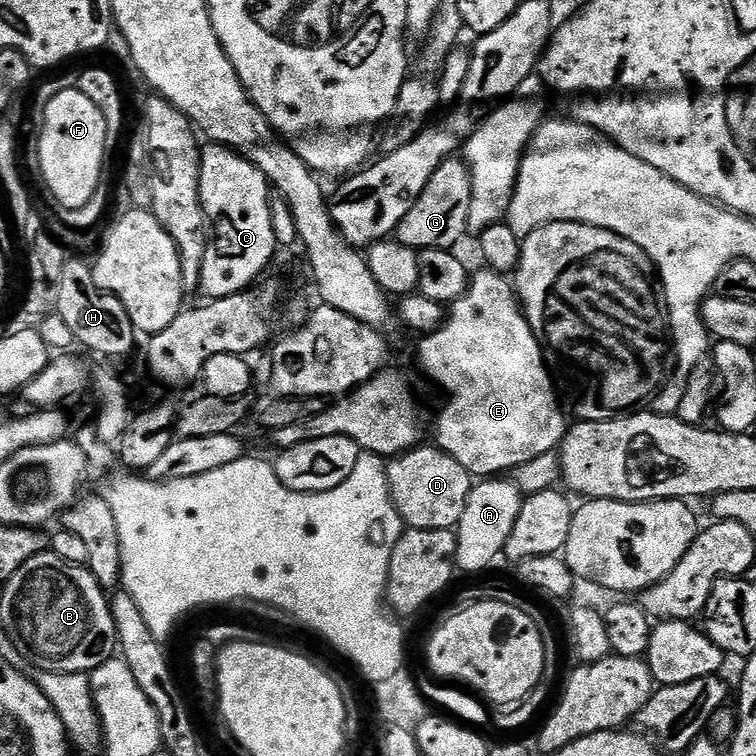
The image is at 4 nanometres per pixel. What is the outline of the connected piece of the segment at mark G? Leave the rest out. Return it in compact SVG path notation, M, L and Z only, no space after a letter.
M453 158L442 162L434 174L430 174L430 182L426 182L426 190L410 206L410 214L402 218L397 226L394 238L407 248L423 250L426 248L455 249L456 243L468 232L470 218L470 202L472 201L472 172L463 158Z

